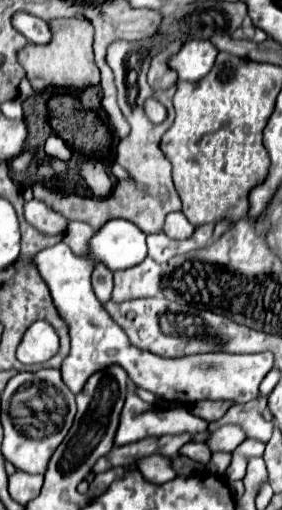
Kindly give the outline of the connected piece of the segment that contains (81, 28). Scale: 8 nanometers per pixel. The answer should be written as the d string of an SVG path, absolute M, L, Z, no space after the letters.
M53 19L49 21L49 29L51 29L51 43L47 45L27 43L17 53L17 59L27 73L31 87L35 91L41 91L49 85L73 87L73 89L99 85L99 67L95 65L91 47L93 45L91 23L87 19Z

